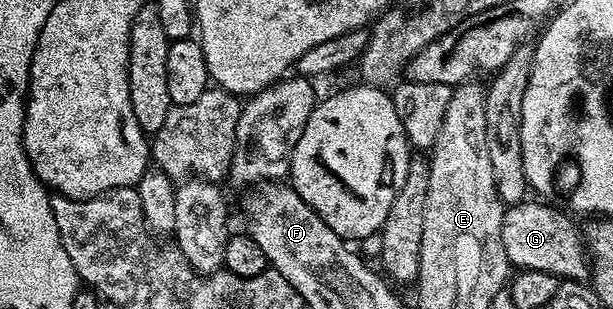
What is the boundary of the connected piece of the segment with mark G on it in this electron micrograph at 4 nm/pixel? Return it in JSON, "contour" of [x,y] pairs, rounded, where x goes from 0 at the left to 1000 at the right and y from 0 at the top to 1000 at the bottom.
{"contour":[[[855,647],[821,683],[817,790],[824,790],[824,828],[835,864],[848,874],[896,880],[915,906],[951,906],[961,887],[961,848],[954,832],[954,770],[930,718],[923,689],[891,667],[886,647]]]}

